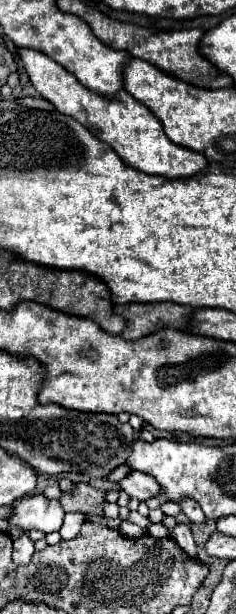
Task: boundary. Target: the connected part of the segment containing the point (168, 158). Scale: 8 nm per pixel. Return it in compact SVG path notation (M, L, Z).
M17 48L17 56L23 62L23 68L33 84L33 88L47 98L61 114L67 114L75 120L79 120L95 138L107 142L121 160L125 160L127 166L145 172L145 174L157 174L167 178L185 178L201 172L207 166L207 160L203 154L193 152L189 148L181 148L179 144L173 144L165 132L161 122L153 116L153 112L147 110L141 102L137 102L131 94L125 90L119 90L115 98L99 96L79 84L79 80L65 72L57 62L53 62L49 56L33 50L33 48Z

